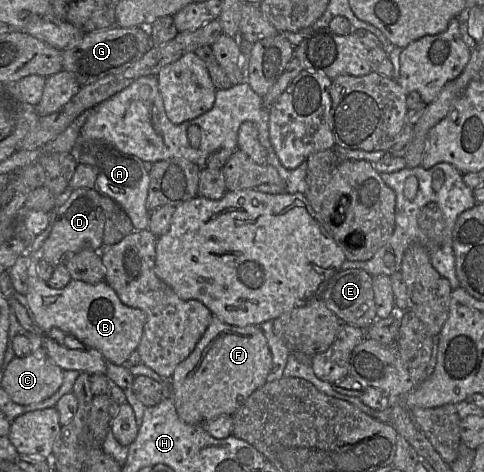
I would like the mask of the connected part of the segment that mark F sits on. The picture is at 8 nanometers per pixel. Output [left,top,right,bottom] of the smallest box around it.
[170,317,272,425]

